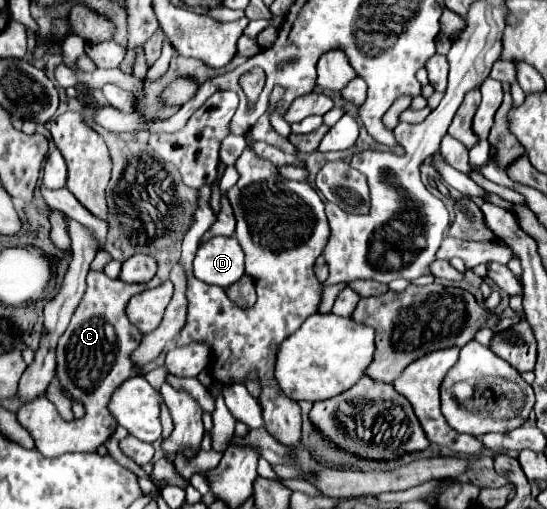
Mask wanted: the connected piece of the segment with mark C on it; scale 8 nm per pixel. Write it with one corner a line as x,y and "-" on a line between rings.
91,270
87,274
87,290
71,316
69,328
61,334
55,348
55,380
59,380
61,388
67,390
75,400
83,402
85,416
67,422
46,397
35,399
17,412
19,422
31,432
35,448
43,456
55,458
67,452
95,452
115,432
117,422
107,410
109,398
119,388
119,384
131,376
141,374
141,368
131,360
133,350
139,346
139,334
123,334
123,312
135,294
159,284
161,280
157,276
147,284
127,284
123,280
111,280
105,276
105,272

